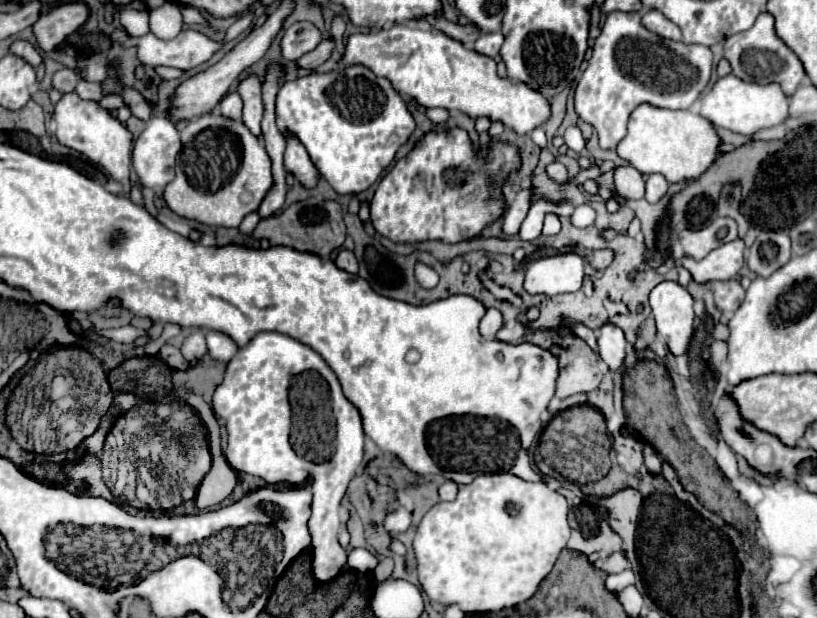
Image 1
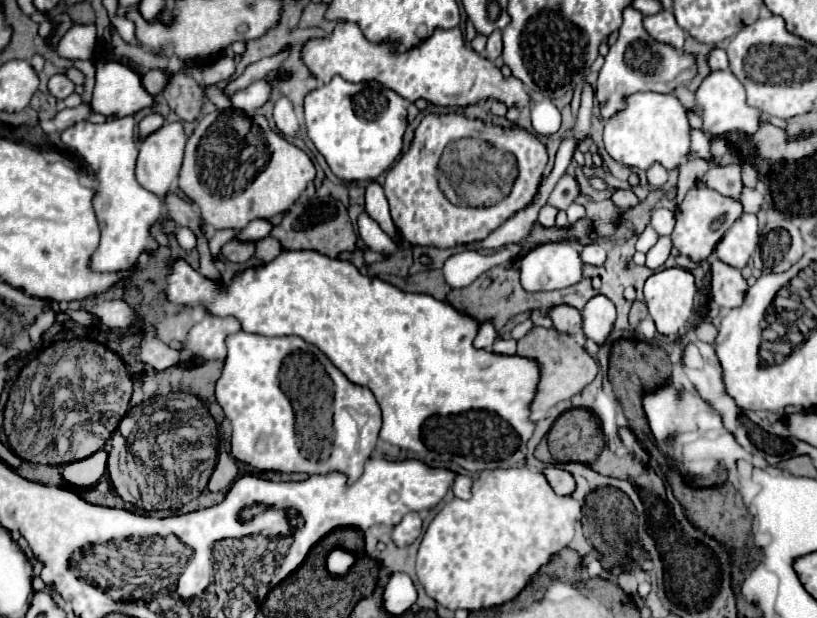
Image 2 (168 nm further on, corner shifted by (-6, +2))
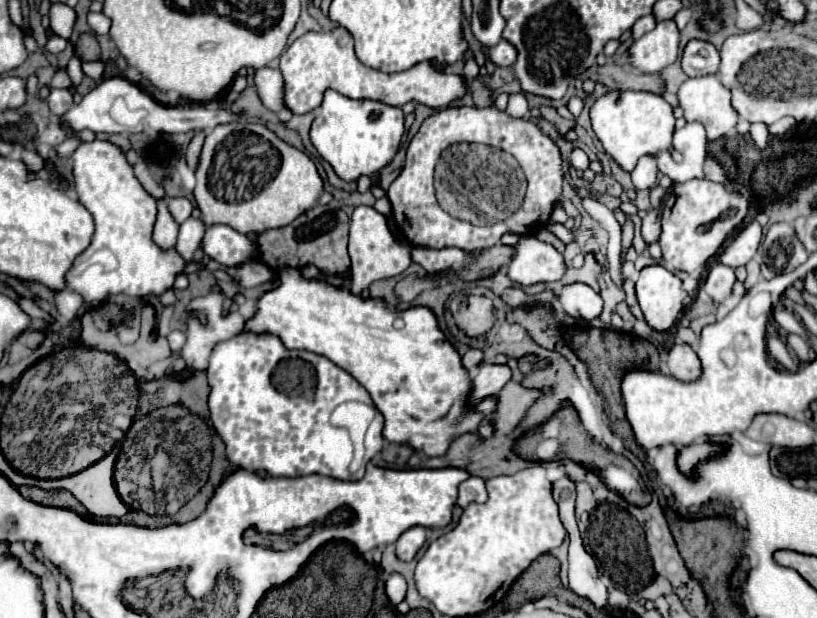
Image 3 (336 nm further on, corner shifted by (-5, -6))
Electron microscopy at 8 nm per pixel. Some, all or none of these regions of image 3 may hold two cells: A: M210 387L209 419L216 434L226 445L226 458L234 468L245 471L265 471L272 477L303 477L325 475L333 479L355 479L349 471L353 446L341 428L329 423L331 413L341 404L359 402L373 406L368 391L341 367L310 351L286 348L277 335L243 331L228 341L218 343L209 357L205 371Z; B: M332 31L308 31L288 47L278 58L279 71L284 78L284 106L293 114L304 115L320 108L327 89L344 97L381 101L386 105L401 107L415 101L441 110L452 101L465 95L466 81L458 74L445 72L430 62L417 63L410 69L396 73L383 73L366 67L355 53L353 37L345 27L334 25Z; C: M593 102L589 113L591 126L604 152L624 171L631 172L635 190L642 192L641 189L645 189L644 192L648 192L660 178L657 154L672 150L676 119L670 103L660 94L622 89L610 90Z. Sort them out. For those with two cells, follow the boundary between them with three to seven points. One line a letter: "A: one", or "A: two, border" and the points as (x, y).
A: one
B: one
C: two, border (656, 156), (644, 154), (631, 171)

